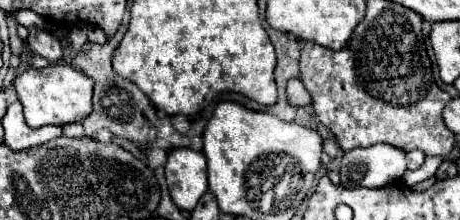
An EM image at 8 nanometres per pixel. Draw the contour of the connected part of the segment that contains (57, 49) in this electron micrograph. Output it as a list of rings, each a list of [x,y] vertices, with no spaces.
[[[29,27],[27,45],[29,45],[31,53],[35,53],[39,57],[45,57],[51,63],[59,63],[63,59],[63,45],[61,45],[61,41],[47,29]]]

